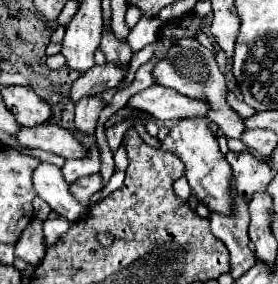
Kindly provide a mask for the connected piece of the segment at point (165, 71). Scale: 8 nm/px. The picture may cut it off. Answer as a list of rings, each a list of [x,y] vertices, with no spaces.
[[[179,41],[169,57],[165,57],[165,61],[159,61],[153,69],[153,77],[155,83],[163,85],[163,87],[171,87],[175,91],[179,91],[181,95],[193,97],[193,99],[203,99],[211,105],[211,111],[207,115],[207,119],[211,119],[223,133],[225,137],[233,137],[239,139],[243,133],[243,119],[227,105],[225,97],[227,97],[227,85],[225,85],[225,77],[219,71],[211,51],[207,47],[203,47],[199,41]]]

